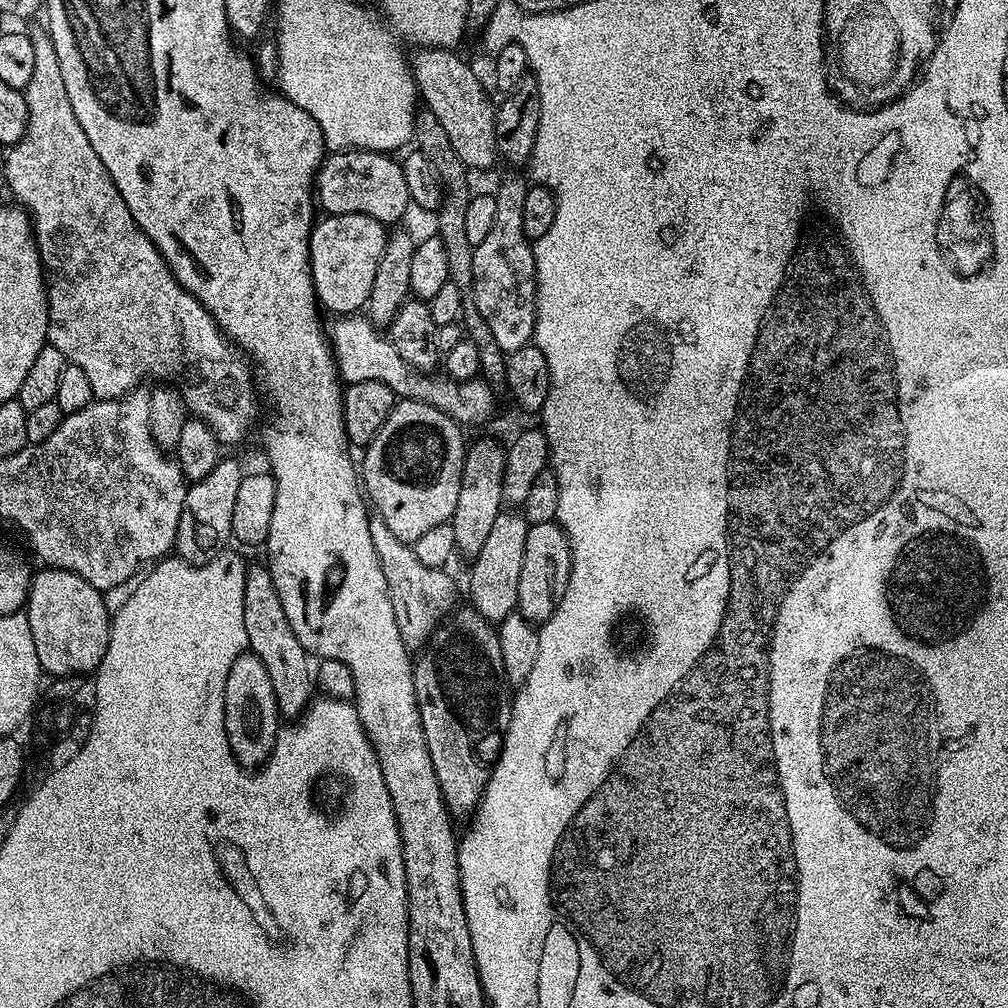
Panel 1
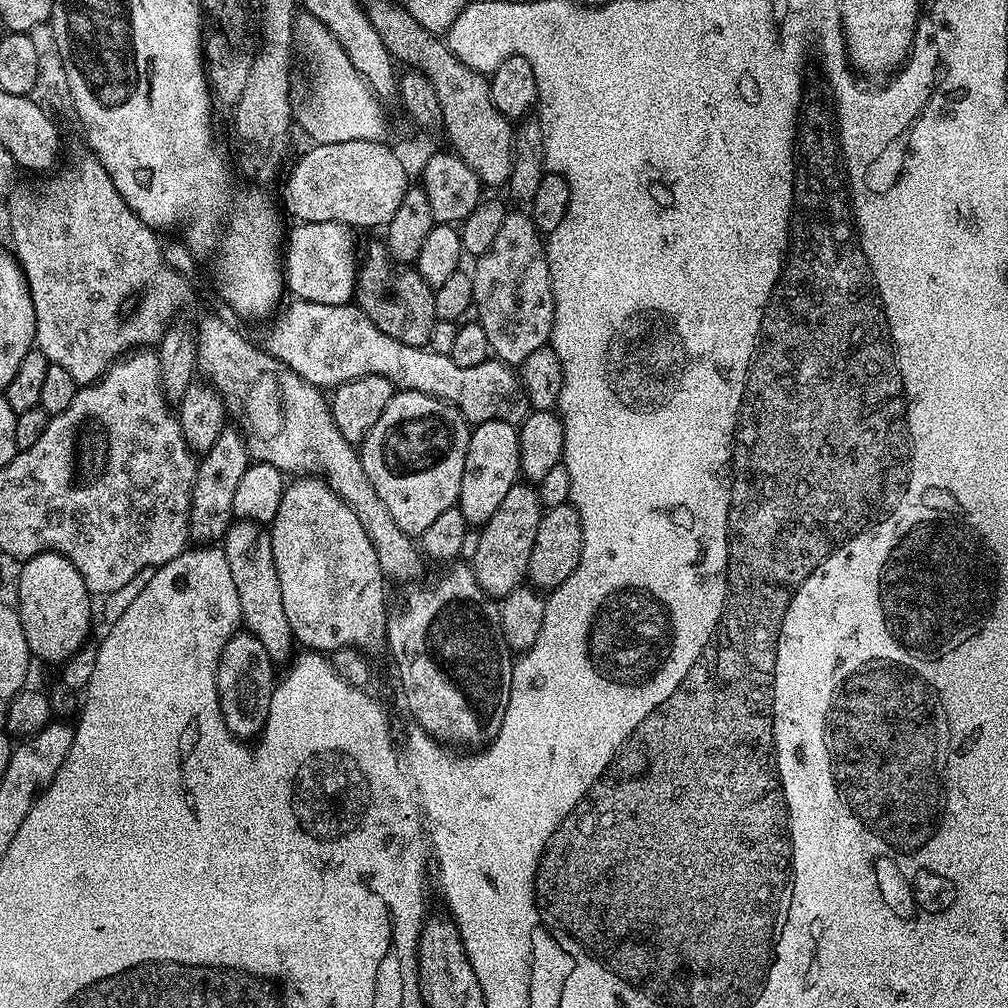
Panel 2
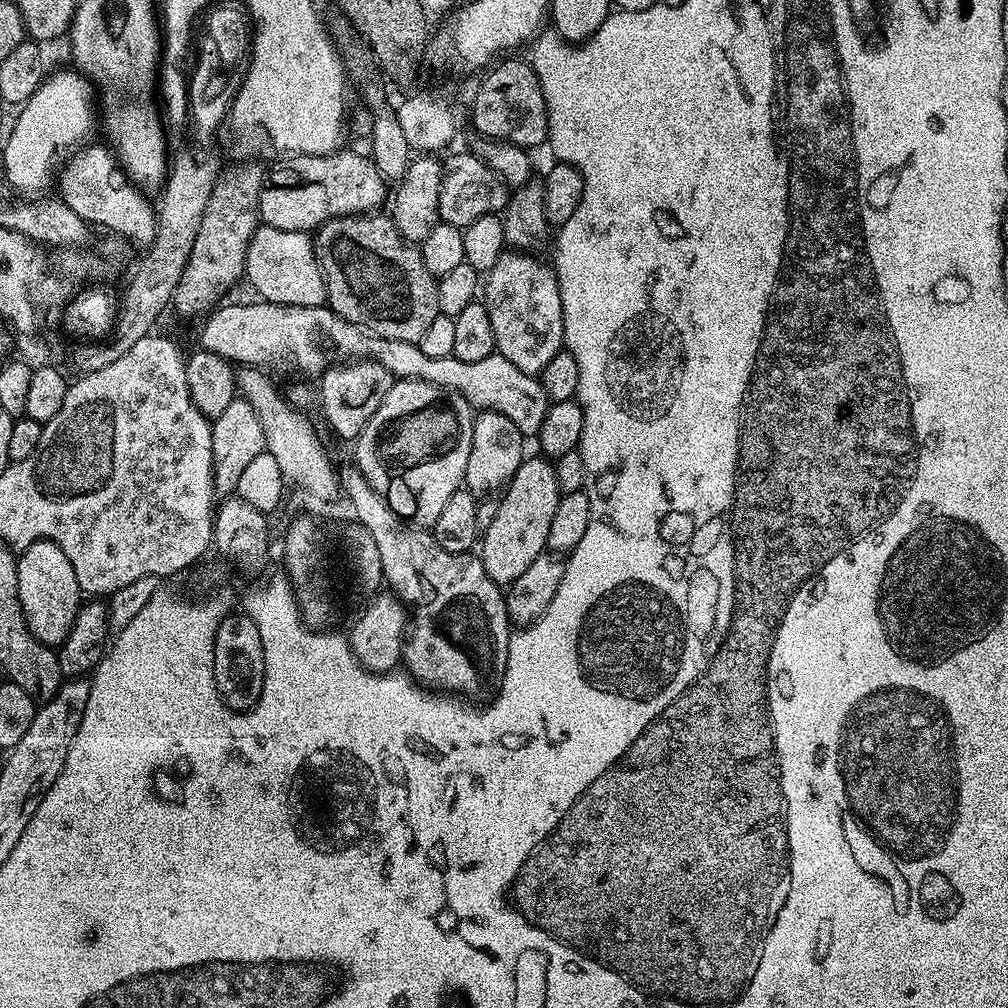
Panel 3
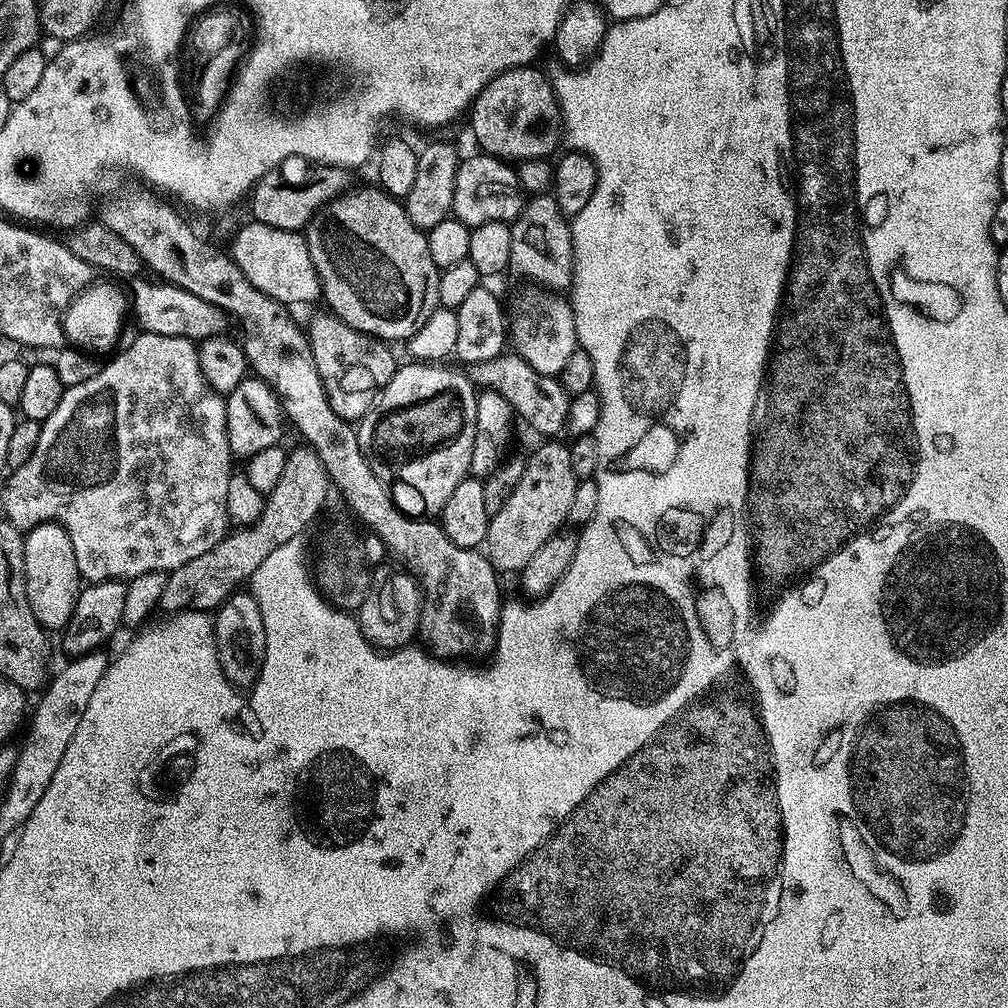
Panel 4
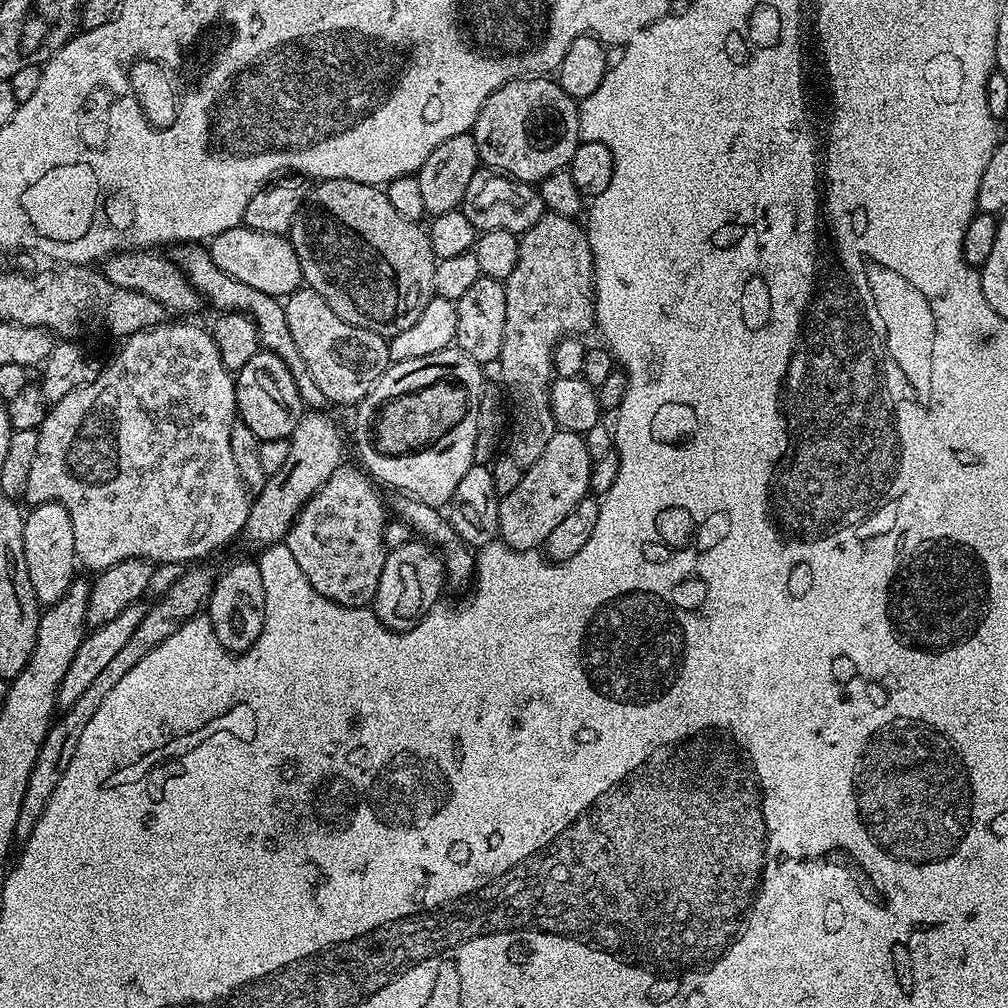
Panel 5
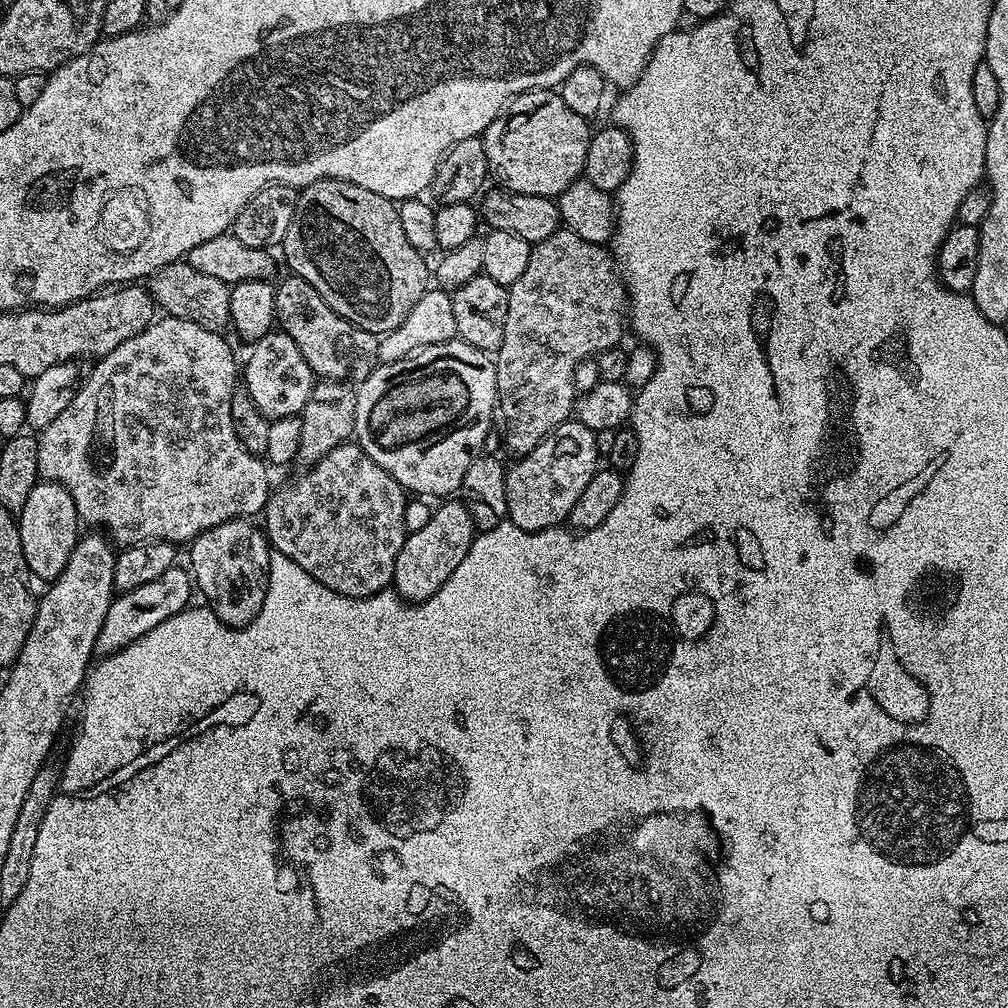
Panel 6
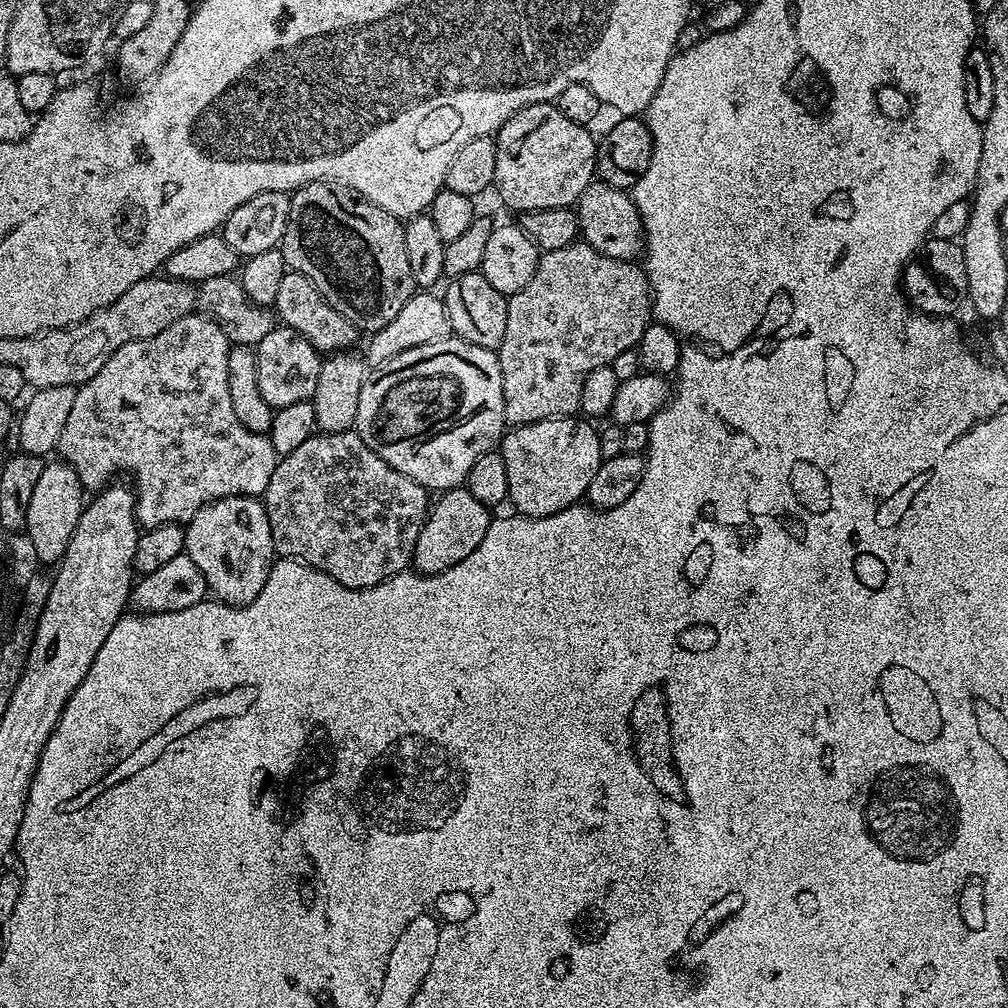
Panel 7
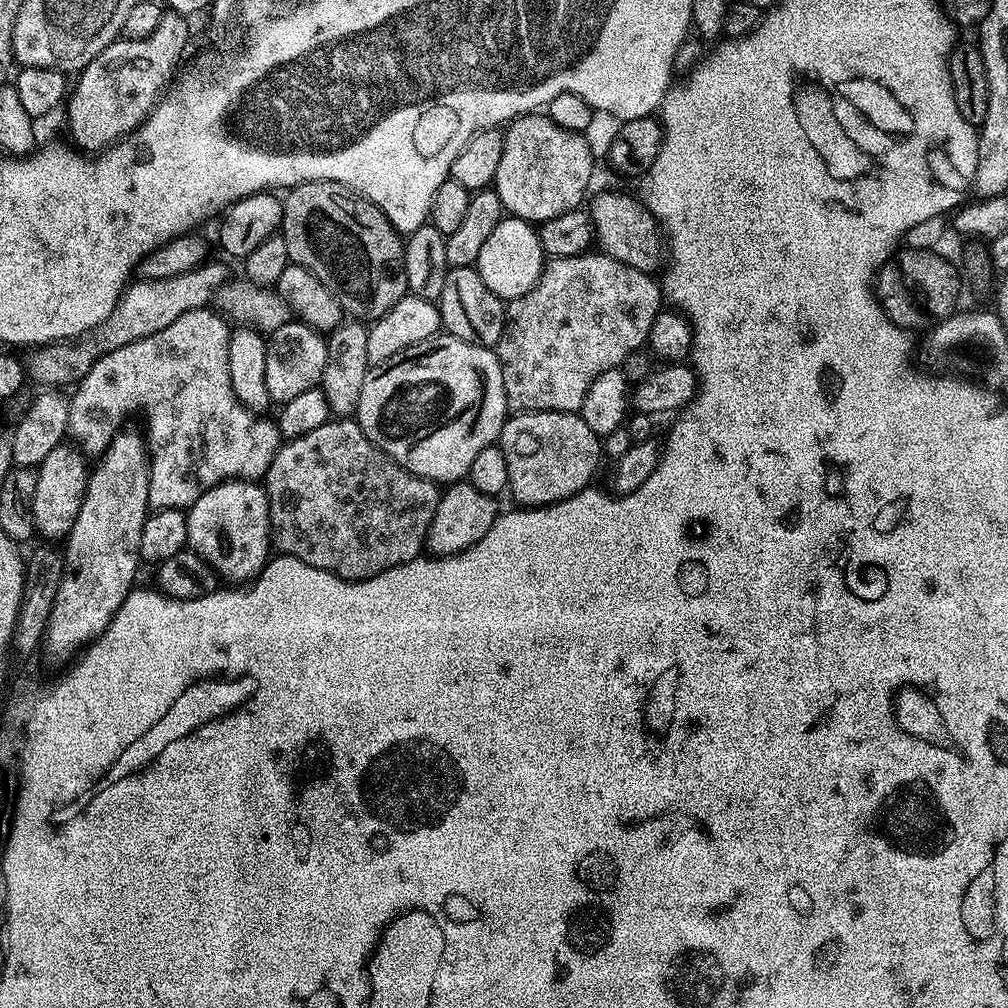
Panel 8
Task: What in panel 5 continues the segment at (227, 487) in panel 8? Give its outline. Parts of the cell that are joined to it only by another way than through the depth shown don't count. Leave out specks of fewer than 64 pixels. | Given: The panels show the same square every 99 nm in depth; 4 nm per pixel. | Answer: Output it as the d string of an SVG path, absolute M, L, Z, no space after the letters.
M240 560L230 565L221 576L219 573L215 577L206 605L206 615L225 652L239 654L254 646L258 642L258 634L262 634L265 614L266 590L262 586L259 563Z

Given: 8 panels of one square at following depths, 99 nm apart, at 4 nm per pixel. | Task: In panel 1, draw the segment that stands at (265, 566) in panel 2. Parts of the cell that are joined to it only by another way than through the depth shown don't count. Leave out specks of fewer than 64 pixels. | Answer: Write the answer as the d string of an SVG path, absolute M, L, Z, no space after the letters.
M267 567L248 568L242 618L246 618L248 648L256 655L258 662L266 666L266 674L270 674L270 686L274 686L276 708L281 717L303 716L305 708L314 699L314 664L310 653L304 649L302 642L298 642L298 634L294 634L290 627L286 610L282 610L282 598L278 598L278 590L274 590Z

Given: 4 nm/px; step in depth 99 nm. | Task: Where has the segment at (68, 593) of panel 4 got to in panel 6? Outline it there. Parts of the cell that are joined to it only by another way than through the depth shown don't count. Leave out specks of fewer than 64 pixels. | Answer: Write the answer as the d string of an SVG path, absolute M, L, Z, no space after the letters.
M41 479L34 490L30 490L26 506L22 506L18 514L18 523L22 554L26 554L26 566L32 571L33 577L43 582L56 580L58 574L66 570L66 562L70 562L70 554L82 532L82 521L76 515L76 503L70 490L58 481Z

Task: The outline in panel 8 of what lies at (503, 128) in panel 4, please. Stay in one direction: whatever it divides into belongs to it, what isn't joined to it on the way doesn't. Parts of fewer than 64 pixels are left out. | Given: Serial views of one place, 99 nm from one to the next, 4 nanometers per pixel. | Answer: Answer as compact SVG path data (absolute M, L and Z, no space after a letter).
M529 114L518 116L507 125L504 132L502 159L498 161L498 174L494 187L502 202L505 213L528 221L533 226L545 224L558 214L575 212L589 195L588 183L592 180L592 148L588 145L587 135L568 132L559 128L547 114Z

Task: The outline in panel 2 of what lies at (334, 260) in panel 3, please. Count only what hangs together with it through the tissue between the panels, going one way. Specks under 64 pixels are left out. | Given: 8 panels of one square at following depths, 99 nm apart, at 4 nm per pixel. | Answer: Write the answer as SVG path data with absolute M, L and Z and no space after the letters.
M383 243L372 244L368 249L363 249L363 259L359 261L356 274L356 288L354 291L354 302L382 330L382 334L390 334L390 338L398 338L398 342L406 342L406 346L427 345L430 334L436 325L436 315L434 314L434 290L418 274L415 267L407 264L397 264L388 254L388 249Z

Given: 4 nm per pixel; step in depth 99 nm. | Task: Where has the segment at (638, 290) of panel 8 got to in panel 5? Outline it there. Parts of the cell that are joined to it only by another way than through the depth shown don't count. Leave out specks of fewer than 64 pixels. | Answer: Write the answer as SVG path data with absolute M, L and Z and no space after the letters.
M551 210L545 211L544 216L542 218L538 218L538 222L534 222L534 226L530 226L530 230L526 230L519 237L520 245L518 246L518 262L514 262L514 270L510 270L510 274L508 275L508 279L503 281L504 289L506 290L506 330L502 334L502 350L500 351L500 359L498 361L498 367L500 367L500 372L504 375L504 386L502 385L503 391L506 393L507 399L510 401L512 399L512 406L510 402L510 435L500 444L498 451L496 452L494 459L491 461L490 467L492 469L492 477L494 478L494 486L496 487L496 495L503 498L506 494L510 494L510 490L514 490L514 486L518 486L518 482L522 482L522 478L526 474L526 470L530 470L530 466L534 466L534 462L538 462L538 458L542 455L542 450L546 450L546 442L550 442L550 438L556 431L558 431L556 427L556 420L552 416L552 411L550 410L550 406L548 405L548 390L552 386L552 381L554 379L554 369L552 367L552 355L554 354L554 350L556 349L556 344L559 340L571 337L573 334L580 334L576 332L584 332L589 327L590 329L593 327L595 318L596 318L596 285L594 283L596 279L596 267L594 266L594 262L592 261L592 251L590 250L590 242L588 241L588 233L585 231L583 227L580 228L576 225L577 221L570 216L563 216L562 214L558 214L557 212L553 212Z

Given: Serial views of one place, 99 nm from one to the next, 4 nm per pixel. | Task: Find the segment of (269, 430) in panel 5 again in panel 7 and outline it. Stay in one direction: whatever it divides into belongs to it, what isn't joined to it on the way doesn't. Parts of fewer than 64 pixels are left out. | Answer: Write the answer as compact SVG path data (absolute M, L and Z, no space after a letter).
M274 326L260 344L255 345L258 362L258 387L262 389L262 398L273 410L294 406L294 402L311 400L314 386L318 386L318 370L322 363L321 353L316 351L302 334L293 328Z

